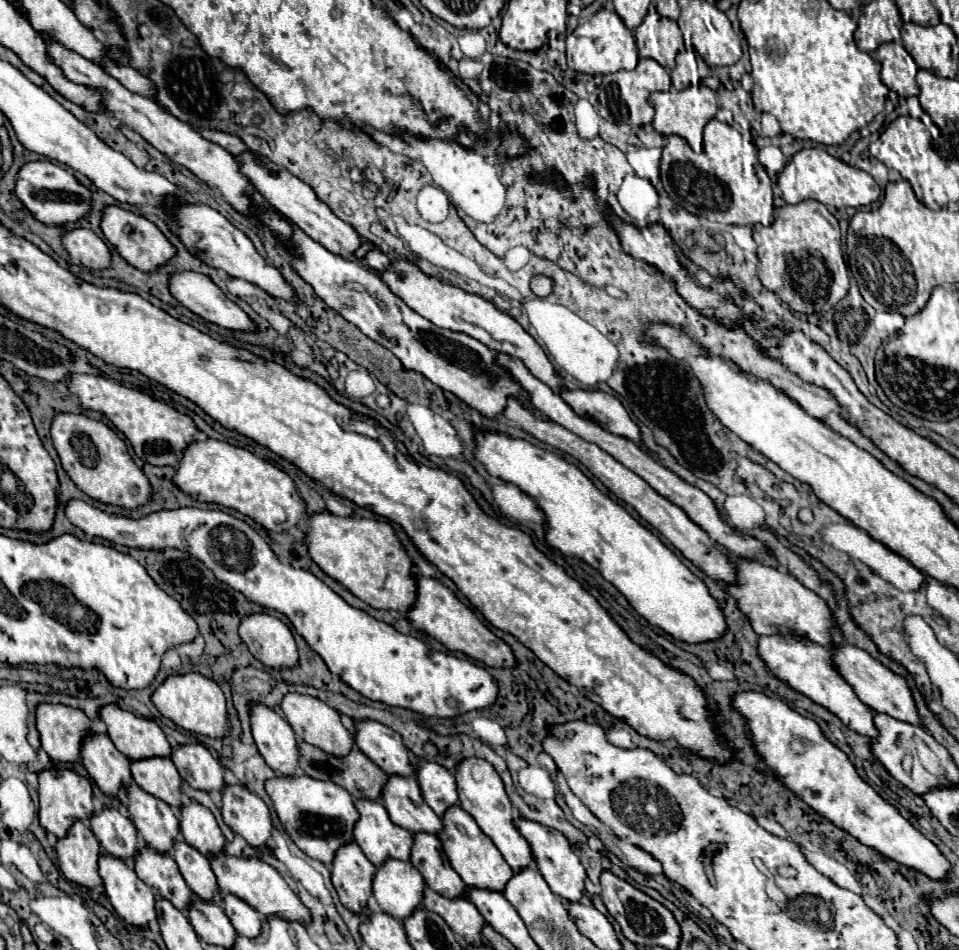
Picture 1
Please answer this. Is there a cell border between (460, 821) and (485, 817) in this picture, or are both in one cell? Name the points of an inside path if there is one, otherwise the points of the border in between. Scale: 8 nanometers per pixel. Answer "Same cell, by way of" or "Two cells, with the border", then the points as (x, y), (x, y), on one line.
Two cells, with the border (459, 805), (476, 820), (478, 827), (492, 839), (494, 845), (502, 853), (506, 863), (510, 865), (515, 873)

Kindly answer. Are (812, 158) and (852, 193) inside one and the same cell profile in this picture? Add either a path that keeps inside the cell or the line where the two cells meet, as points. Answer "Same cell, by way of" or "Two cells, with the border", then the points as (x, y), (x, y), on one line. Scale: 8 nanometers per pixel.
Same cell, by way of (849, 196)

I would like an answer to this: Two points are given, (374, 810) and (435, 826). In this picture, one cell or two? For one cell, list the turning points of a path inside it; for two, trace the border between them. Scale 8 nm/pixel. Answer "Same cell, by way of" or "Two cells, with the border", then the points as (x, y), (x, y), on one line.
Two cells, with the border (381, 800), (381, 802), (384, 804), (385, 810), (388, 810), (389, 818), (398, 827), (402, 827), (402, 829), (410, 831), (410, 833), (414, 834)

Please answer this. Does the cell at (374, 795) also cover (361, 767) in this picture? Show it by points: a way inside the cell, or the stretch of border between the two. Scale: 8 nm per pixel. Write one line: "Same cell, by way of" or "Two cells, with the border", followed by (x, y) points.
Same cell, by way of (369, 781)

